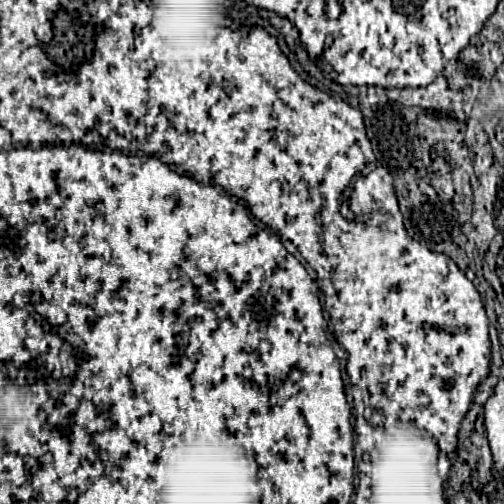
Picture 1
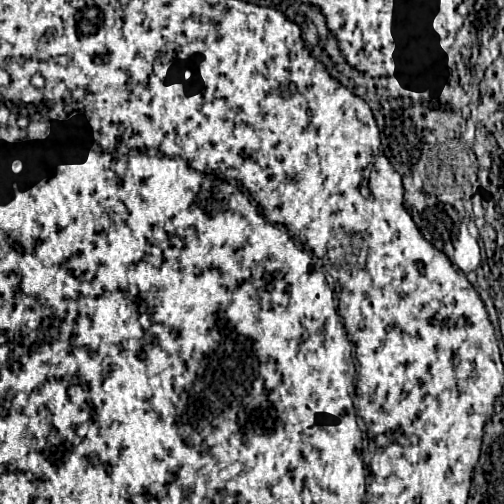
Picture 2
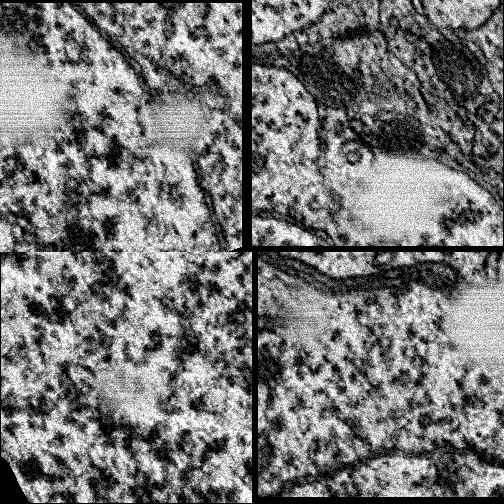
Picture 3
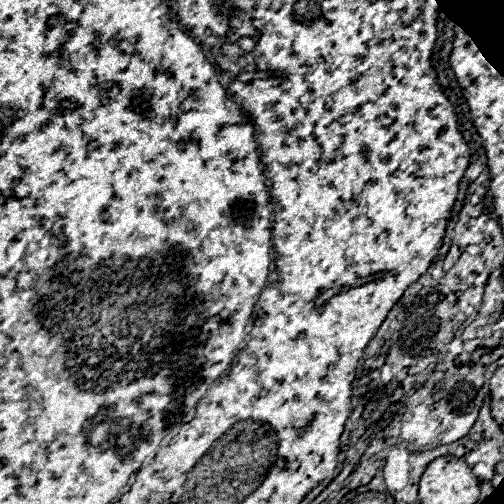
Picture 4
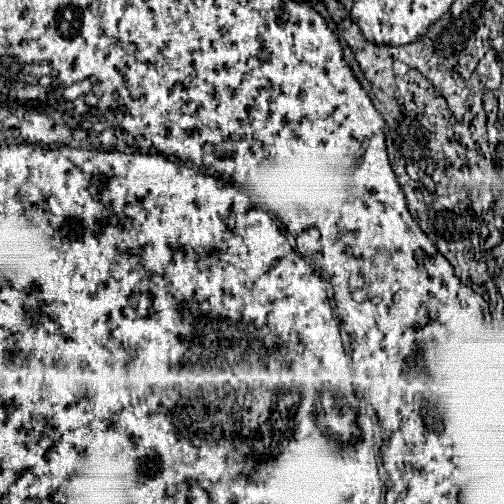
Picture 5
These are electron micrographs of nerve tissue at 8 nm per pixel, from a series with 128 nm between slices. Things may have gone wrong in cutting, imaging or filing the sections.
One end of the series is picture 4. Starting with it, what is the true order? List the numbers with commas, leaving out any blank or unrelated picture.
4, 5, 2, 3, 1

